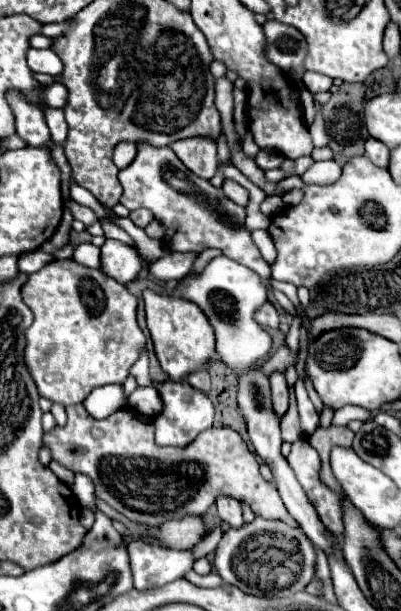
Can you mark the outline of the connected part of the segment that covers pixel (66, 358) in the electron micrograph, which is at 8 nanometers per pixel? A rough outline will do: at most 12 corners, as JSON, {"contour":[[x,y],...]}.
{"contour":[[53,260],[21,288],[39,396],[81,404],[145,350],[137,298]]}

